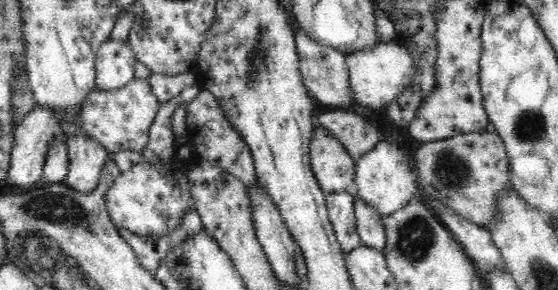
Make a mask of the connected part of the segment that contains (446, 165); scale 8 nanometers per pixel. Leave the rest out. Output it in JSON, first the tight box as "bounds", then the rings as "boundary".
{"bounds":[413,131,512,228],"boundary":[[[480,131],[475,133],[457,134],[452,138],[422,143],[413,158],[414,170],[418,172],[420,188],[423,195],[438,199],[450,210],[466,218],[474,224],[486,228],[497,211],[497,196],[502,189],[512,187],[508,155],[502,138],[496,132]]]}

